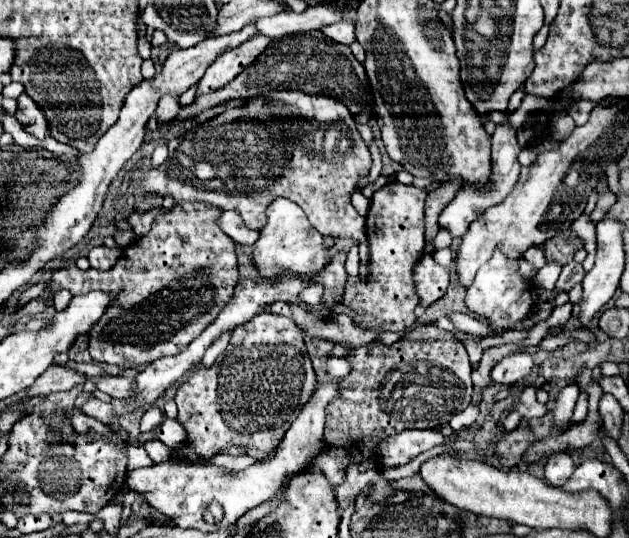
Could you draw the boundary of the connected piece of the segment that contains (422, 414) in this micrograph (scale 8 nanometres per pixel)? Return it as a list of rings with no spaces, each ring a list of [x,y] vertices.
[[[428,324],[416,326],[414,330],[408,330],[402,340],[398,340],[398,342],[394,342],[394,344],[390,344],[390,346],[380,344],[380,342],[364,344],[364,346],[360,346],[360,348],[350,350],[350,352],[344,356],[344,360],[352,366],[352,372],[350,372],[346,378],[340,380],[340,396],[334,398],[334,400],[328,404],[328,408],[326,408],[326,426],[324,426],[324,440],[326,440],[326,444],[328,444],[332,450],[344,450],[346,456],[348,456],[348,466],[346,466],[344,482],[334,488],[334,490],[336,490],[336,500],[338,500],[340,512],[344,512],[348,506],[352,506],[352,504],[356,502],[356,498],[358,498],[364,490],[370,490],[368,502],[370,502],[370,504],[378,504],[378,506],[386,506],[388,500],[396,494],[396,490],[392,488],[392,482],[386,480],[386,478],[382,478],[382,474],[380,474],[380,470],[378,470],[376,450],[378,450],[378,444],[380,444],[382,440],[386,440],[388,436],[398,434],[398,432],[402,432],[402,430],[406,430],[406,428],[420,428],[420,430],[422,430],[422,428],[434,428],[434,426],[446,424],[446,422],[450,422],[450,418],[452,418],[456,412],[462,412],[462,410],[470,404],[470,400],[472,400],[472,380],[470,380],[472,366],[470,366],[470,362],[468,362],[466,348],[464,348],[462,342],[452,340],[452,334],[450,334],[450,332],[446,332],[446,330],[442,330],[442,328],[436,328],[436,326],[428,326]]]

